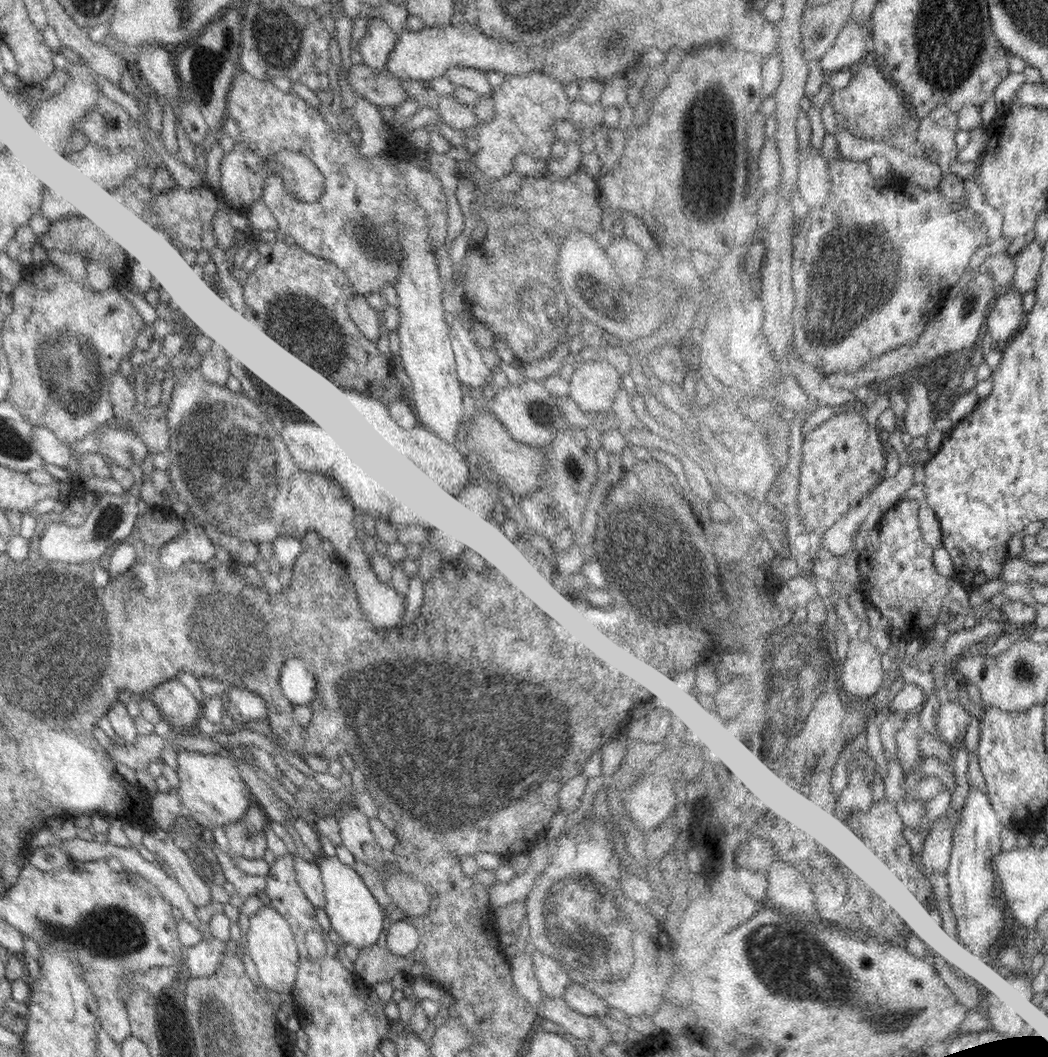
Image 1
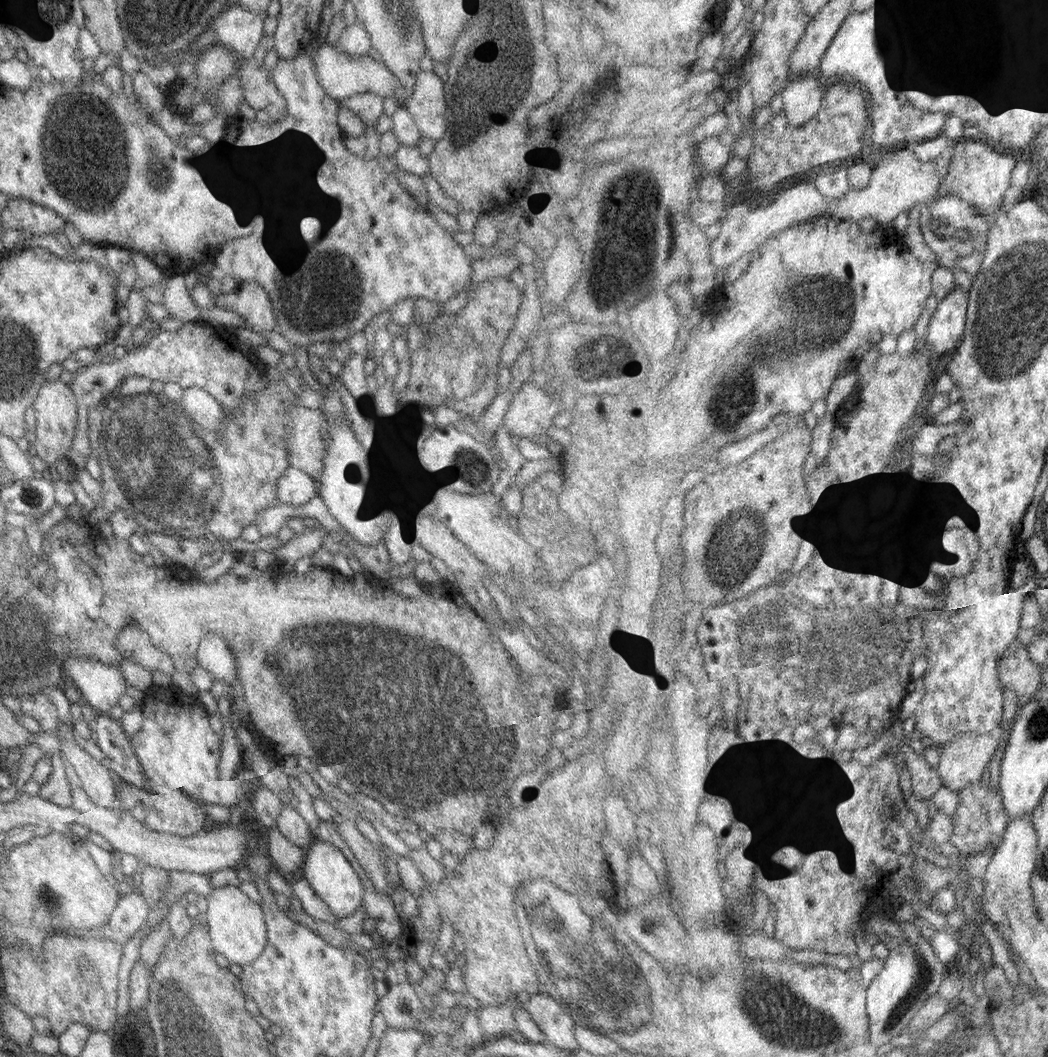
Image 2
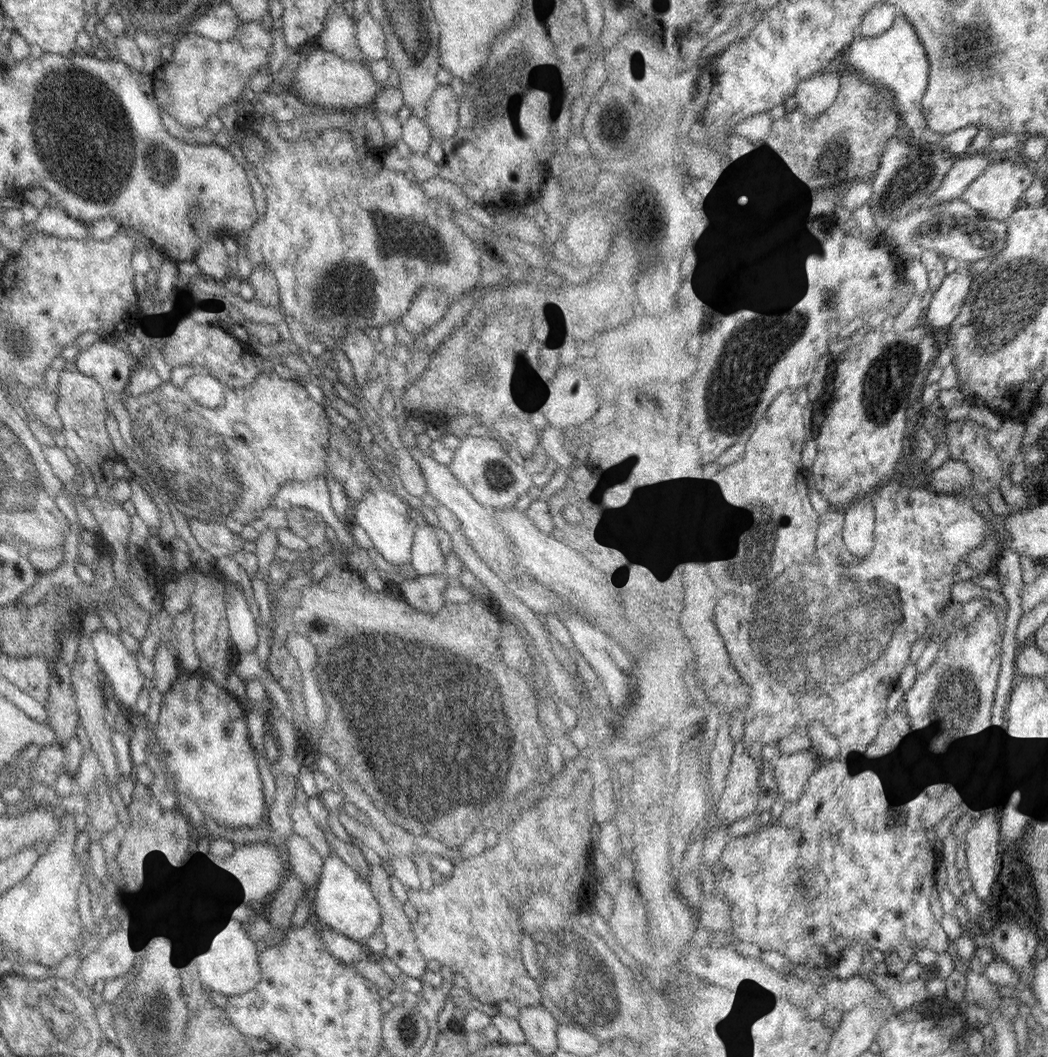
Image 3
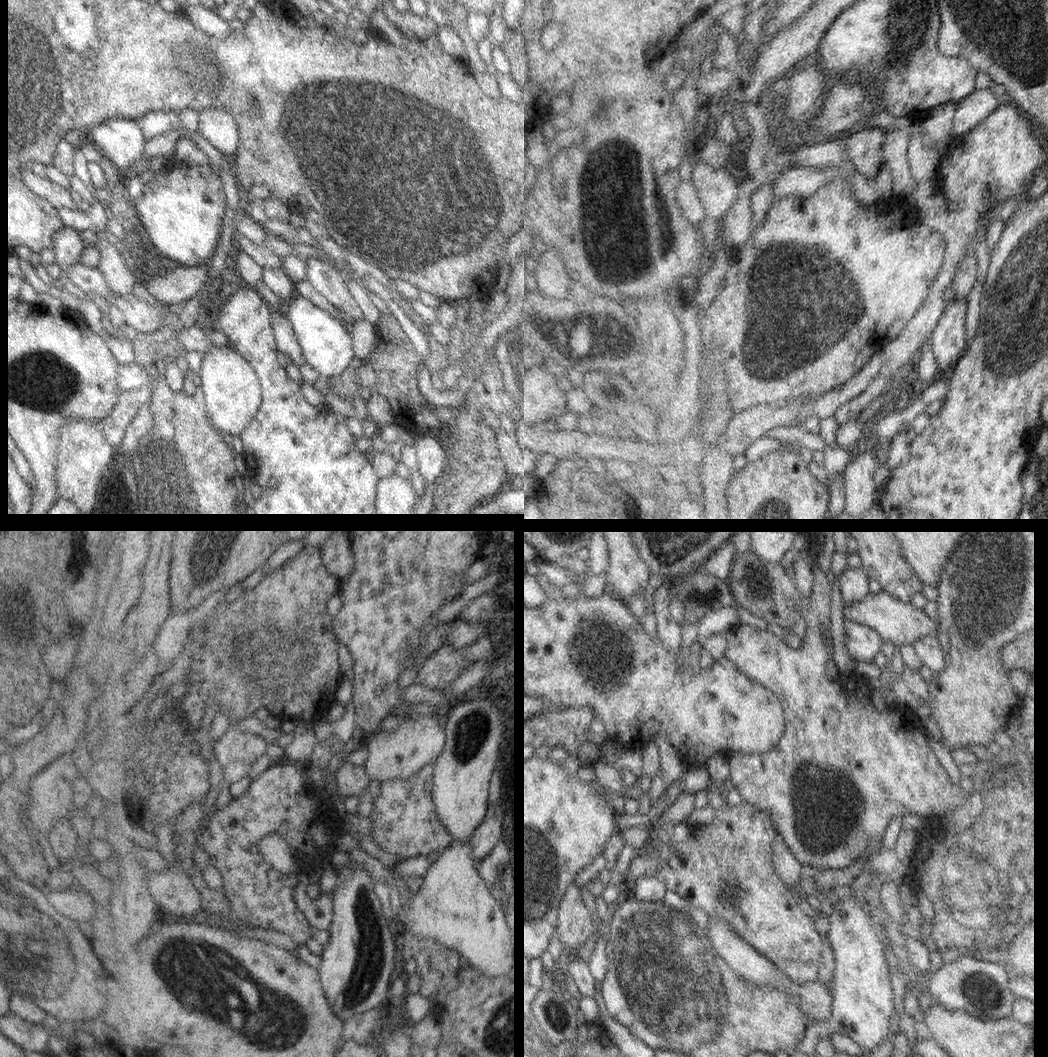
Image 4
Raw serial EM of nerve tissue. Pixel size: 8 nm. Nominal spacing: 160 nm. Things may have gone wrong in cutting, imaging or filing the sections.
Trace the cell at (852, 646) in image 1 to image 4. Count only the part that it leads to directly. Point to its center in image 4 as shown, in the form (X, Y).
(237, 745)

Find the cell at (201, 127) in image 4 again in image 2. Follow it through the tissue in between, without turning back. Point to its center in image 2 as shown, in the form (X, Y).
(213, 653)

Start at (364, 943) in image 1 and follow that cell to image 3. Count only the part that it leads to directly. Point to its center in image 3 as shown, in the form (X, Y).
(341, 900)

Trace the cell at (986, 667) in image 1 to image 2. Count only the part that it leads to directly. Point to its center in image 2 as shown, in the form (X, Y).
(963, 764)

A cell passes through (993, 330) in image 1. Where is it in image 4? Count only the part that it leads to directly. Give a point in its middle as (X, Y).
(949, 340)

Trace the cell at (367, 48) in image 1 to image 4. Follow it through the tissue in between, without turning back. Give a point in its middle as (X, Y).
(853, 584)

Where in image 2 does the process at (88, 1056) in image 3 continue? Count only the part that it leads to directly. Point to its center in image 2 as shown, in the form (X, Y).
(51, 986)

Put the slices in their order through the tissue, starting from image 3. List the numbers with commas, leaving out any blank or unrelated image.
3, 2, 4, 1

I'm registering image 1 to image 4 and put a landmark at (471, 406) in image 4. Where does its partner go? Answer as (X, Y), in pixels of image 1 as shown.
(504, 958)

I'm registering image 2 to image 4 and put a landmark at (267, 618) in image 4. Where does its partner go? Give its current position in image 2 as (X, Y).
(807, 610)

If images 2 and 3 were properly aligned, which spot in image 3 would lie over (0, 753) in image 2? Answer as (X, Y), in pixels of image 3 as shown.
(27, 757)

